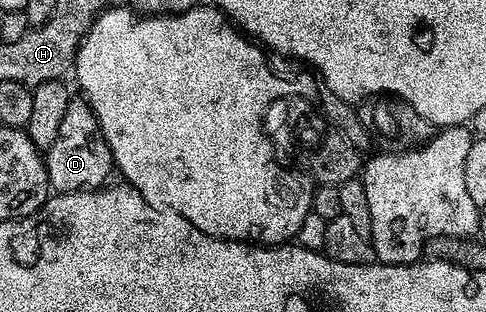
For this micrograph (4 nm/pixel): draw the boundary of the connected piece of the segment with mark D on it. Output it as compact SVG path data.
M71 97L68 112L64 112L64 120L60 124L60 133L56 136L56 144L45 151L46 171L51 191L60 194L71 194L77 190L96 190L107 185L106 178L115 173L114 157L108 144L102 138L102 130L90 105L81 97Z

